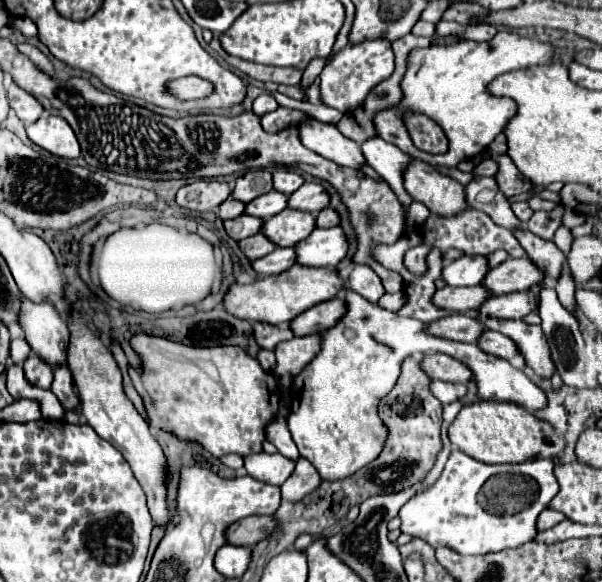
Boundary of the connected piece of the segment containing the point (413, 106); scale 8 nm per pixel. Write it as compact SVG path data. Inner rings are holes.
M498 32L488 42L460 40L452 46L430 46L414 50L402 80L402 100L397 106L378 112L373 119L378 136L398 146L412 158L424 160L432 166L456 168L460 162L482 154L516 112L516 104L512 104L510 98L494 96L488 92L490 82L496 76L512 70L546 66L552 62L556 62L556 48L552 44L524 38L514 32ZM402 112L420 112L432 118L448 136L448 152L434 156L418 150L401 121Z

